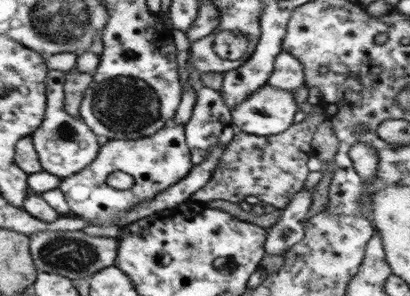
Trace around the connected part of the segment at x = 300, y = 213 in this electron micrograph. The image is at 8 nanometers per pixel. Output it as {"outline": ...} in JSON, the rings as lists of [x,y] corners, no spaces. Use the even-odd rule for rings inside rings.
{"outline":[[[302,190],[290,203],[281,209],[278,221],[266,229],[264,249],[266,255],[285,255],[285,253],[304,238],[306,215],[312,204],[312,190]]]}

